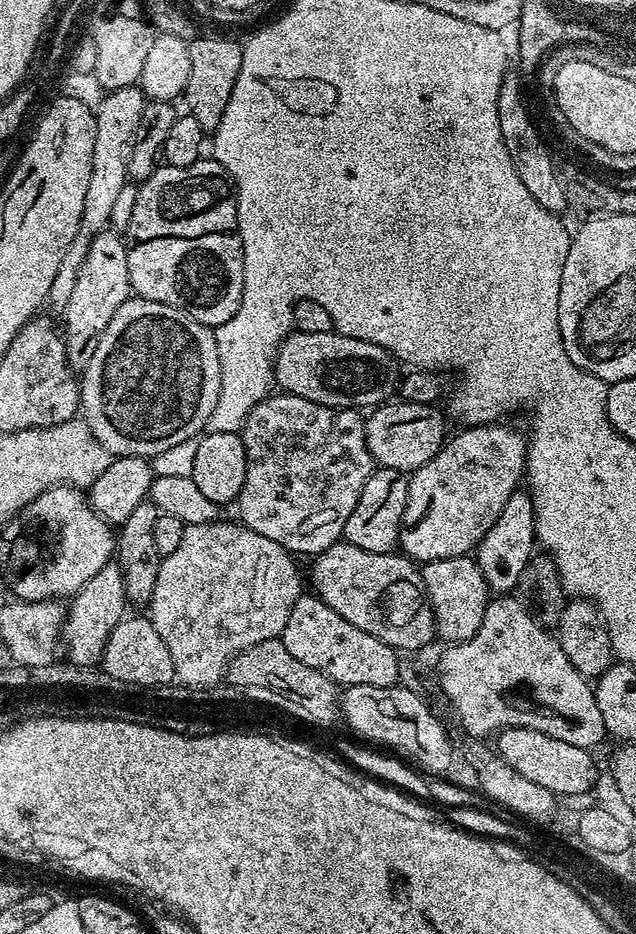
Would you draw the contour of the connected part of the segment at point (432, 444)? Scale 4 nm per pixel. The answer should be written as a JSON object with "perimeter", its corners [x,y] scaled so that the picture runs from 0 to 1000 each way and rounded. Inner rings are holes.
{"perimeter":[[[646,428],[605,430],[580,440],[572,451],[575,478],[586,494],[596,500],[618,501],[637,507],[646,507],[656,501],[670,499],[682,486],[692,484],[701,470],[698,450],[701,445],[690,436],[678,433],[649,433]]]}

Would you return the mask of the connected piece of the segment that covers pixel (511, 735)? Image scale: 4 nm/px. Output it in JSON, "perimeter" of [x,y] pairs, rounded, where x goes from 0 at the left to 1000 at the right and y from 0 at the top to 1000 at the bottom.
{"perimeter":[[[796,779],[778,789],[777,801],[786,813],[821,829],[821,833],[833,833],[833,837],[865,846],[876,854],[918,852],[937,839],[937,814],[926,802],[877,794],[877,790],[846,786],[846,782]]]}

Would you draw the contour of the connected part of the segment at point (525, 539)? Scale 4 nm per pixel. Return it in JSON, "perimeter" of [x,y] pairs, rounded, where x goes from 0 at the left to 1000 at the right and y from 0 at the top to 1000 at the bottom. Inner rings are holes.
{"perimeter":[[[813,525],[802,537],[796,537],[789,550],[783,550],[783,559],[770,563],[767,571],[748,584],[745,599],[758,610],[758,619],[764,619],[769,631],[780,636],[799,636],[810,631],[814,619],[821,619],[821,610],[827,610],[827,606],[836,601],[843,586],[843,551],[836,532],[829,526]]]}

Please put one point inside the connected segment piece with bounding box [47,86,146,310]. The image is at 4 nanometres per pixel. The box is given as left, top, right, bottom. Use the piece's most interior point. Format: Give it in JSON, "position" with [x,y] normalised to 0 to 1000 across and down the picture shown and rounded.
{"position":[187,124]}

